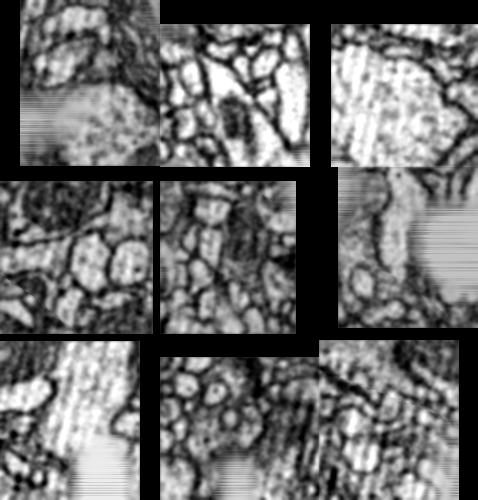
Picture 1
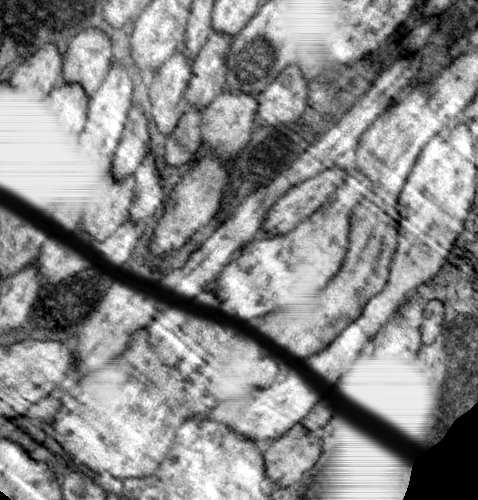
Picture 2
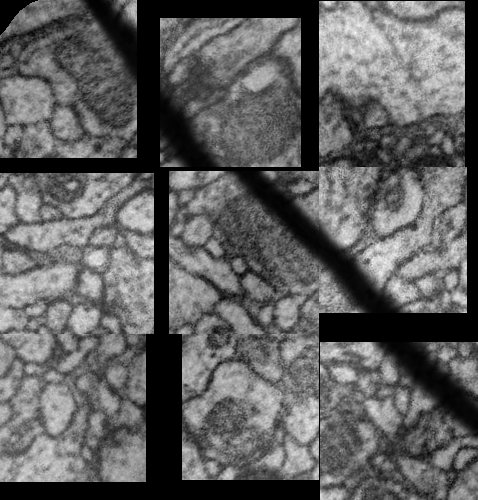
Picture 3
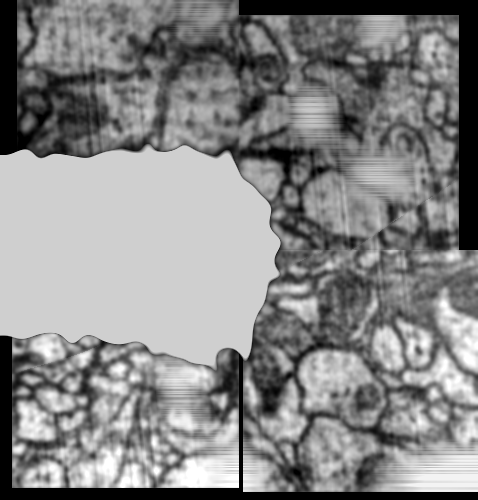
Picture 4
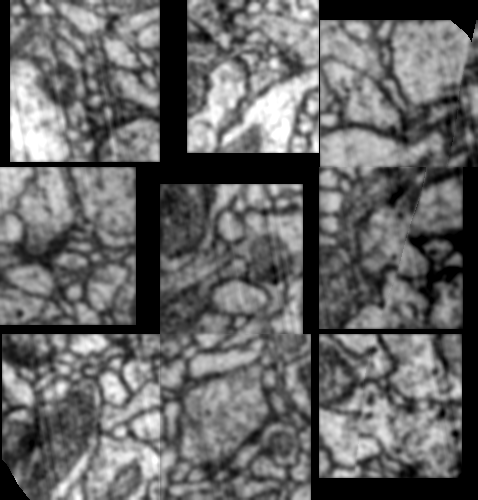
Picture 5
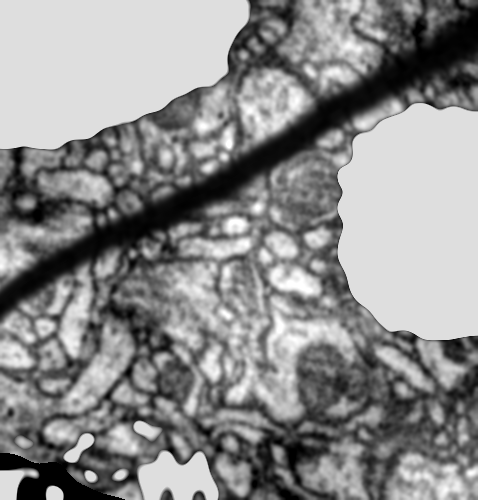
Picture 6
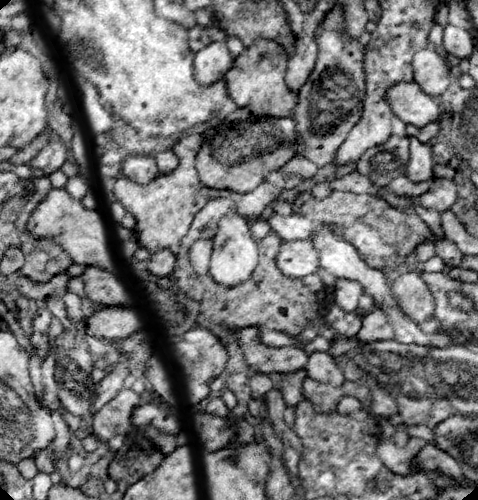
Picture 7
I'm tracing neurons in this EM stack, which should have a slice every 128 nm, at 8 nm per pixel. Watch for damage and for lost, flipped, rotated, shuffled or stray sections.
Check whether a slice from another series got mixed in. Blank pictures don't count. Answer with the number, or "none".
2

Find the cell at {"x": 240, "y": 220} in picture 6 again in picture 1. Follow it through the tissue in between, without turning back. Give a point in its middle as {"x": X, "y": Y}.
{"x": 411, "y": 489}

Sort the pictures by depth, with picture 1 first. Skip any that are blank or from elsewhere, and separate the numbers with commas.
1, 7, 5, 4, 3, 6

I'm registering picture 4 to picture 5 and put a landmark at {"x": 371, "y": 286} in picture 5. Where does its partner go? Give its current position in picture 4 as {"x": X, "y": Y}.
{"x": 371, "y": 338}

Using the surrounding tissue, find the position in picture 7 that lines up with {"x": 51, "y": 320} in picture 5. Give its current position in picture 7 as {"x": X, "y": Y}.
{"x": 317, "y": 397}

